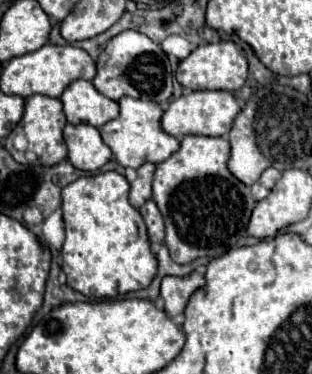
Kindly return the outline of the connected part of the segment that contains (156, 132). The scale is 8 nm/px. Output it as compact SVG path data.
M122 97L120 101L120 115L106 125L100 127L102 141L112 149L116 161L124 167L134 167L138 169L142 163L162 163L166 161L176 149L180 147L178 139L164 133L160 127L160 117L162 117L162 107L152 101L140 101L132 97Z

